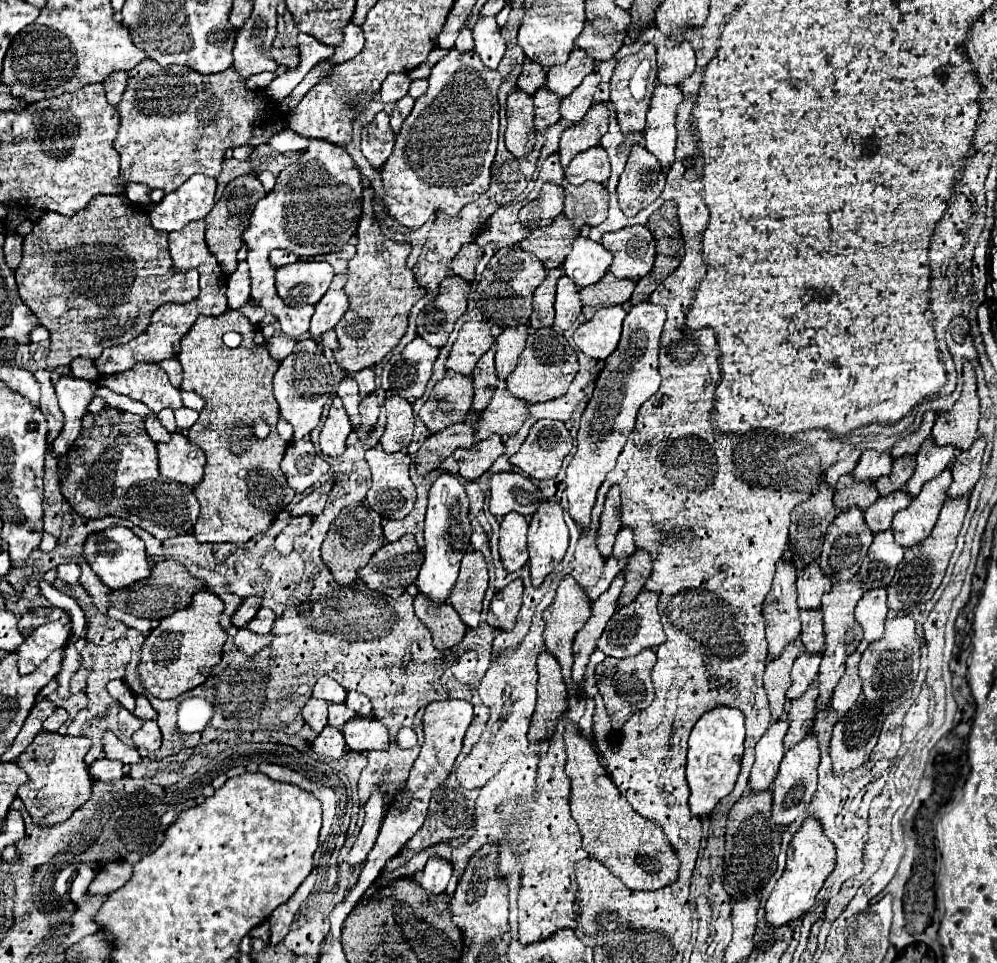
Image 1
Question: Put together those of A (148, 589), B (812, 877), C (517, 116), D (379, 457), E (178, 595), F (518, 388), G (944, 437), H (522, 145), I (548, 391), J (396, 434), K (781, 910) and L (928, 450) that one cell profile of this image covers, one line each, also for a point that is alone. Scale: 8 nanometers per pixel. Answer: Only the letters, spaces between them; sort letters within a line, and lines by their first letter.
A E
B K
C H
D
F I
G
J
L

